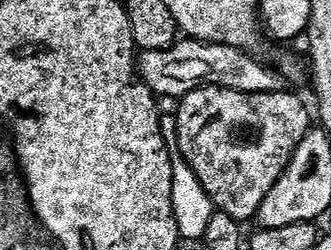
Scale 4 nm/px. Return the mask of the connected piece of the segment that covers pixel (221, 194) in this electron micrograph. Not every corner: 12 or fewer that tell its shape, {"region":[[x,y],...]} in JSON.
{"region":[[287,91],[178,101],[178,155],[214,207],[258,213],[312,131]]}

